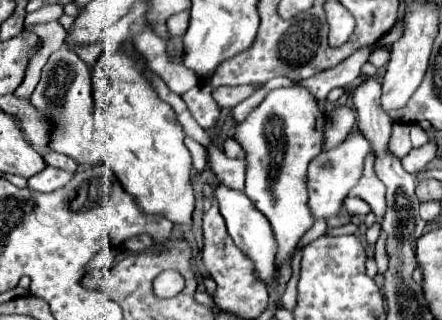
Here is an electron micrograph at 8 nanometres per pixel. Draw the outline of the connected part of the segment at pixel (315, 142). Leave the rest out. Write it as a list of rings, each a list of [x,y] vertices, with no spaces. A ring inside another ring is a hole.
[[[305,88],[269,90],[267,98],[235,126],[233,140],[241,144],[247,160],[245,194],[271,222],[279,244],[277,264],[291,254],[299,238],[313,226],[307,208],[307,164],[325,144],[325,114]]]

